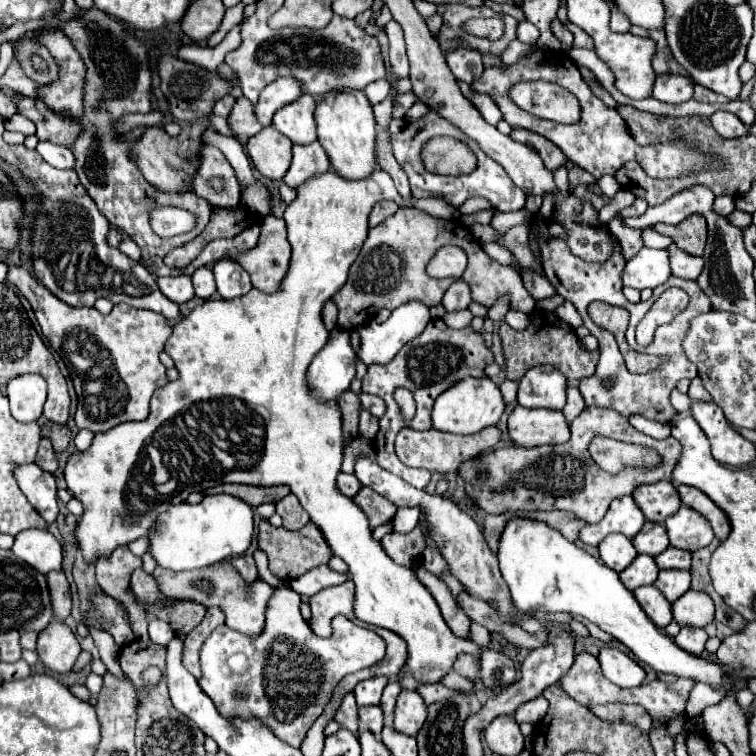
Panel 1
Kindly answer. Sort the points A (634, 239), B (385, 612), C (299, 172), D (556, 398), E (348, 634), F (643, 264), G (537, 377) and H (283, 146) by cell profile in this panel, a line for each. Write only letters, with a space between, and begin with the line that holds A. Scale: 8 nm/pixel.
A
B
C
D G
E
F
H

